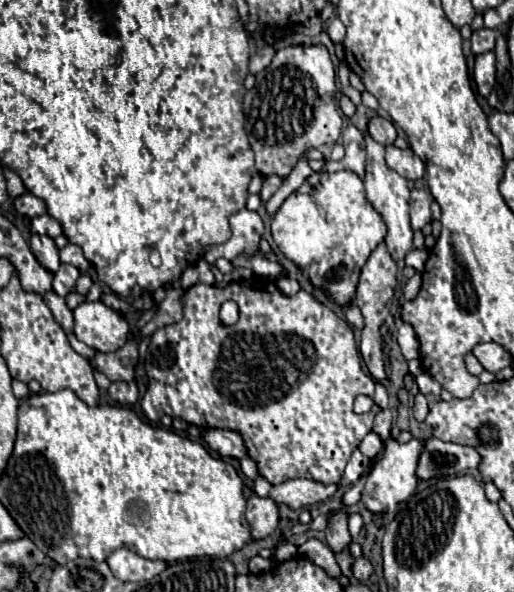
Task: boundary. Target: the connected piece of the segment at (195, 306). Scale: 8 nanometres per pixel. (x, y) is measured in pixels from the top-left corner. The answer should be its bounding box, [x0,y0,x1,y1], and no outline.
[142,277,380,485]

